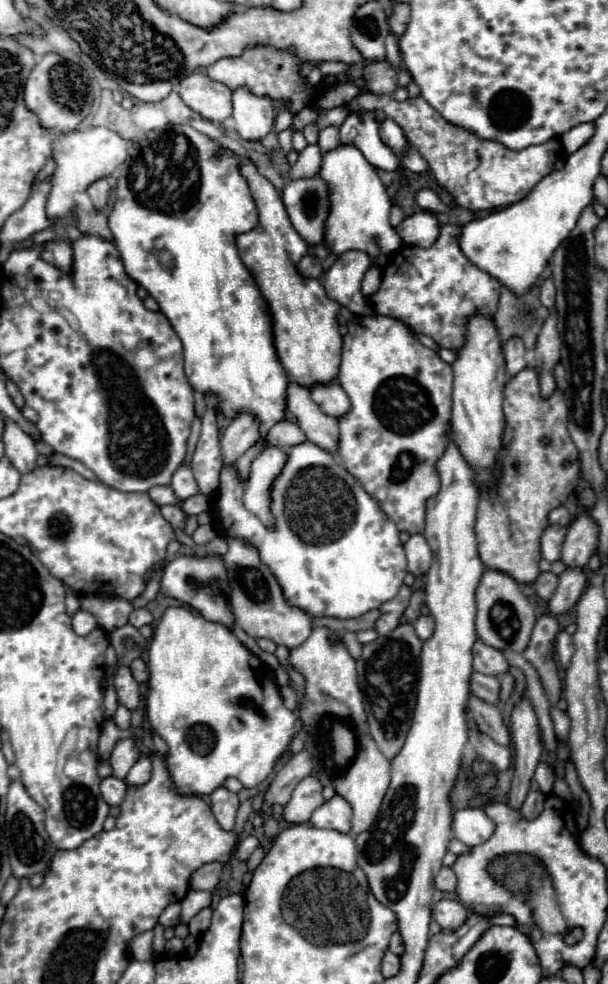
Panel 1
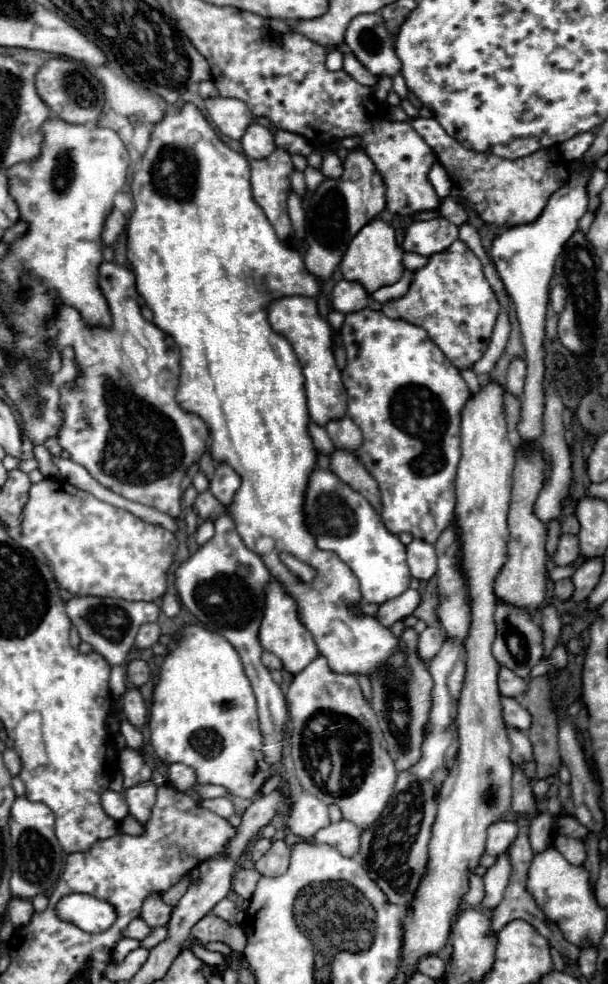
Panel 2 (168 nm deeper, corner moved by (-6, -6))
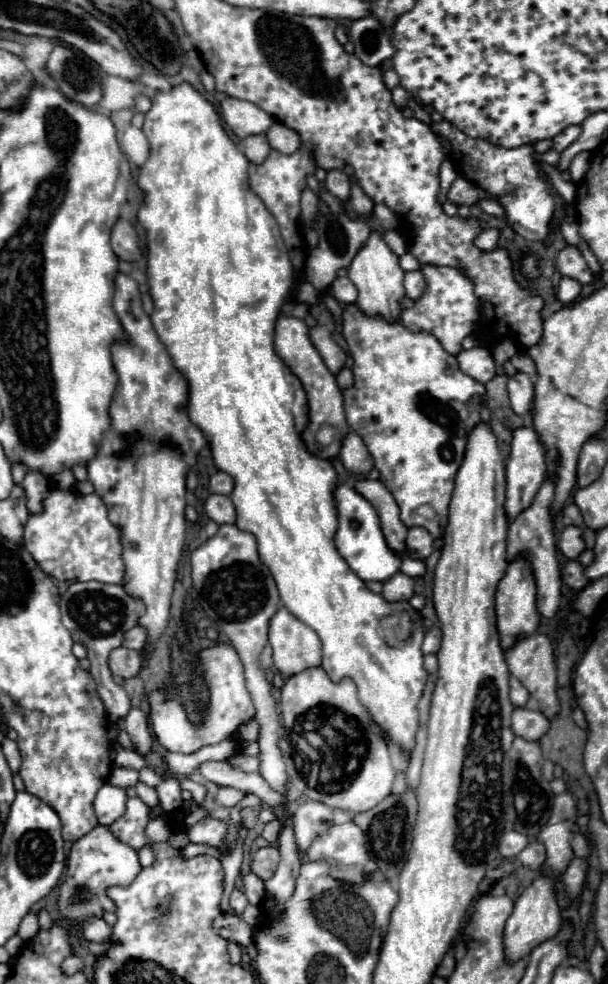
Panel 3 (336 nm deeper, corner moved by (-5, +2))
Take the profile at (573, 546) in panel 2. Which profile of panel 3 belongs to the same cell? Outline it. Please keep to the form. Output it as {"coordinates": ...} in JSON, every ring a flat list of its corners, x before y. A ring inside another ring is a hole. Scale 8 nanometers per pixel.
{"coordinates":[[566,526,558,536,558,548,566,558,576,560,584,552,584,540,582,540,582,528,578,526]]}

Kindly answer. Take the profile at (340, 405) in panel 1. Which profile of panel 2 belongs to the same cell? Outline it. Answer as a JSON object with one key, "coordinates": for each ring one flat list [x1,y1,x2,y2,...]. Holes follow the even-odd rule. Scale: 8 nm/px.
{"coordinates":[[343,416,339,420,331,420,327,422,325,430,329,432,329,438,333,440,335,448,347,448,347,450,353,450,357,456,357,448,361,446,361,432,359,432,359,426,349,418,349,416]]}

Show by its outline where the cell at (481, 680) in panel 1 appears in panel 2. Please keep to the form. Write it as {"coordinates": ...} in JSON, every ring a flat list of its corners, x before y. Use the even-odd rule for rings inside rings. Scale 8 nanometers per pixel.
{"coordinates":[[501,696,501,706,503,706,503,720,507,726,519,728,519,730,527,730,531,726,529,712,525,708,521,708,515,698]]}

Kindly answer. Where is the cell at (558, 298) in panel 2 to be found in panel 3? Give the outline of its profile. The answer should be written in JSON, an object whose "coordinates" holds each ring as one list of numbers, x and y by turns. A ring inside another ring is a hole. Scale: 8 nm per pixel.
{"coordinates":[[562,278,560,288,558,288,558,298,564,304,572,304,580,296,580,290,582,290,582,284,578,284,578,280]]}

